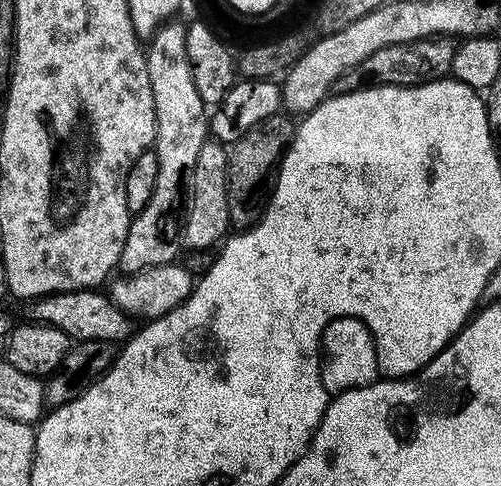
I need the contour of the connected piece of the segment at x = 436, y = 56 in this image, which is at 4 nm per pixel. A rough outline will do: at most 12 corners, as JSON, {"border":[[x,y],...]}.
{"border":[[451,37],[385,45],[337,77],[334,94],[450,76]]}

